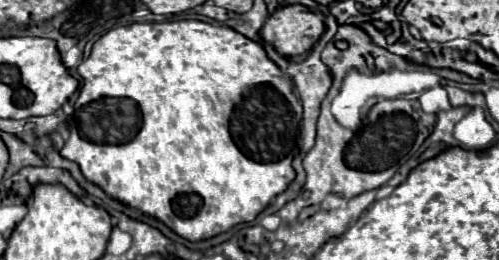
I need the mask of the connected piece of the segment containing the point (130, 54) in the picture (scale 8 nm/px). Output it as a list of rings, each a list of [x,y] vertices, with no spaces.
[[[177,20],[177,22],[135,22],[129,26],[119,26],[101,36],[89,54],[77,68],[83,78],[83,88],[75,102],[75,114],[71,116],[71,136],[65,142],[61,156],[79,164],[83,176],[97,184],[107,196],[141,210],[143,214],[157,218],[169,230],[179,234],[189,242],[199,242],[213,238],[217,234],[227,232],[229,228],[253,222],[257,214],[261,214],[269,202],[279,196],[295,178],[295,170],[291,162],[297,154],[297,134],[301,122],[301,102],[293,92],[291,78],[267,58],[261,44],[245,38],[229,26],[213,26],[201,20]]]

